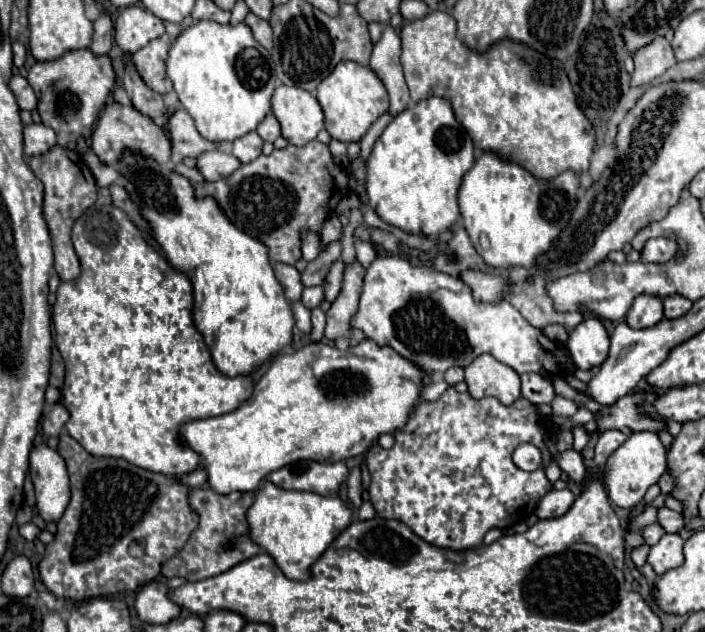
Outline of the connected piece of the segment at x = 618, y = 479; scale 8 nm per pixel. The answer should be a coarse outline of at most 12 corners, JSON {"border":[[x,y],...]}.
{"border":[[634,432],[604,464],[610,502],[632,510],[666,470],[654,432]]}

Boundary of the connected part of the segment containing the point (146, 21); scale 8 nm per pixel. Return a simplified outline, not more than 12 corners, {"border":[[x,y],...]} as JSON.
{"border":[[128,6],[114,38],[136,52],[164,34],[164,22],[142,6]]}

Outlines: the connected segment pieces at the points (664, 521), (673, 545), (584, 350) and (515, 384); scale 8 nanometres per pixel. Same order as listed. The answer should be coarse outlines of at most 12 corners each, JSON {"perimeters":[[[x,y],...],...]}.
{"perimeters":[[[660,508],[658,522],[668,532],[684,528],[682,512]],[[678,534],[650,546],[648,564],[658,576],[684,562]],[[600,318],[582,320],[566,348],[582,370],[608,358],[610,338]],[[492,354],[464,368],[472,398],[512,404],[520,376]]]}

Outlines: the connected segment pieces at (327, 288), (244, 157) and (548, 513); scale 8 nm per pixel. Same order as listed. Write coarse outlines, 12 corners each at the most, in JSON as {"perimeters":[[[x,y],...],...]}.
{"perimeters":[[[344,262],[332,264],[324,282],[328,302],[340,294]],[[256,132],[232,142],[232,154],[248,164],[262,154]],[[568,488],[552,490],[540,500],[538,518],[560,518],[574,504]]]}

